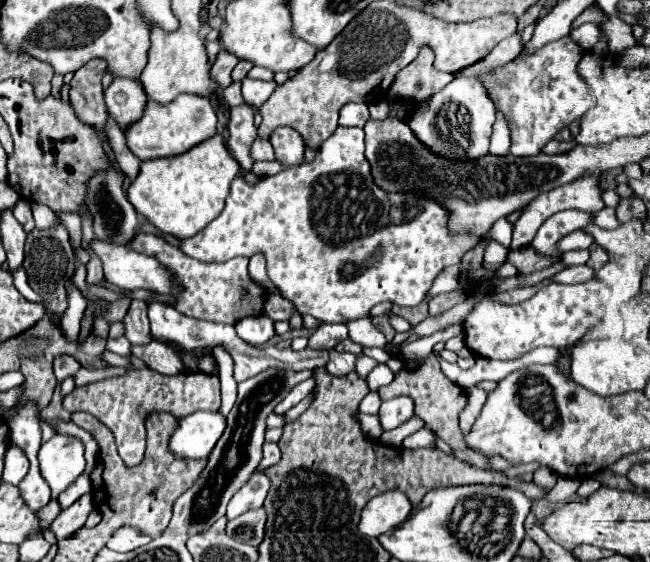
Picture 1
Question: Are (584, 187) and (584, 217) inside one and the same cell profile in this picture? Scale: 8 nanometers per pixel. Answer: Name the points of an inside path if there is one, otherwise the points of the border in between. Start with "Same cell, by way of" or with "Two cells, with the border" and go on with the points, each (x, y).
Two cells, with the border (531, 245), (540, 226), (548, 218), (556, 214), (556, 212), (576, 209), (591, 213)

